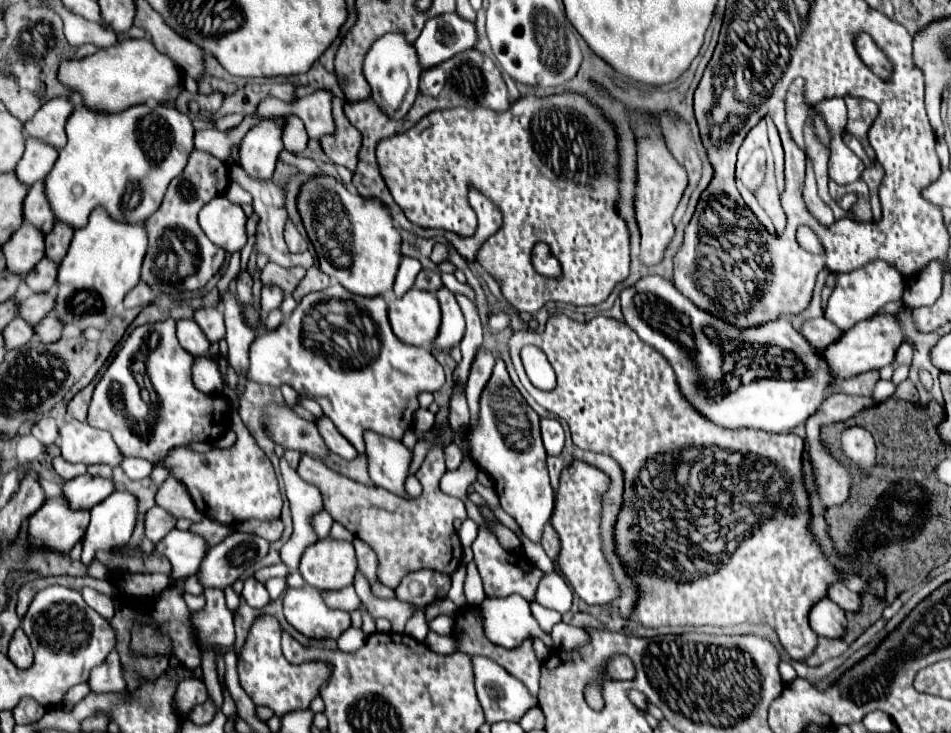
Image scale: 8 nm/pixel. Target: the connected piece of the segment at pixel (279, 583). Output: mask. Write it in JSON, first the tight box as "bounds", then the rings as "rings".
{"bounds":[265,578,287,600],"rings":[[[269,578],[265,588],[267,588],[271,600],[277,600],[283,594],[283,590],[287,588],[287,582],[285,582],[285,578]]]}

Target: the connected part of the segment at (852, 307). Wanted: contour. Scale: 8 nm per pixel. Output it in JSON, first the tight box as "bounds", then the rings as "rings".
{"bounds":[825,260,905,332],"rings":[[[875,260],[849,274],[835,274],[835,290],[829,296],[829,302],[825,308],[825,318],[829,322],[833,322],[841,332],[851,330],[857,322],[871,318],[887,302],[901,300],[903,290],[905,290],[905,284],[903,284],[901,274],[881,260]]]}

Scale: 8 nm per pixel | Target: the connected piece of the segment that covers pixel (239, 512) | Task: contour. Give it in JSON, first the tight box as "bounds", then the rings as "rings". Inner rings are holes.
{"bounds":[163,414,283,526],"rings":[[[231,414],[231,428],[237,434],[237,442],[231,448],[215,448],[207,454],[199,454],[187,446],[175,446],[169,450],[163,466],[175,480],[185,484],[195,508],[199,508],[205,518],[217,520],[225,526],[251,518],[263,522],[277,520],[281,516],[283,500],[273,464],[257,446],[255,438],[245,428],[239,414]]]}

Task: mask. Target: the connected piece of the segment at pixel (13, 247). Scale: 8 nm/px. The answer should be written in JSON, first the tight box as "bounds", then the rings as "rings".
{"bounds":[3,224,43,276],"rings":[[[23,224],[7,244],[3,244],[3,254],[7,260],[7,272],[15,276],[25,276],[35,268],[35,264],[43,258],[43,234],[37,228]]]}

